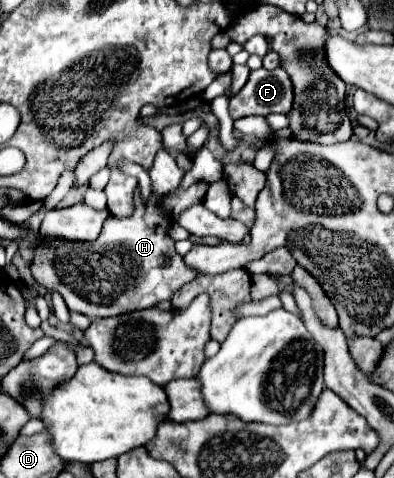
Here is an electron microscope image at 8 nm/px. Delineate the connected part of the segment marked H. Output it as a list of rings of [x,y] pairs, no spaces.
[[[179,123],[163,129],[163,143],[165,151],[157,153],[155,163],[149,169],[153,195],[147,203],[147,209],[137,193],[137,211],[127,219],[109,215],[97,241],[61,243],[61,247],[49,247],[49,251],[41,255],[41,263],[31,265],[35,281],[49,291],[61,293],[71,311],[99,319],[149,309],[155,303],[171,299],[173,291],[197,277],[193,271],[189,271],[189,267],[185,267],[183,257],[175,253],[173,241],[167,237],[167,215],[157,207],[157,199],[177,189],[183,181],[183,171],[169,153],[169,149],[177,149],[189,155],[187,139],[183,137]]]

